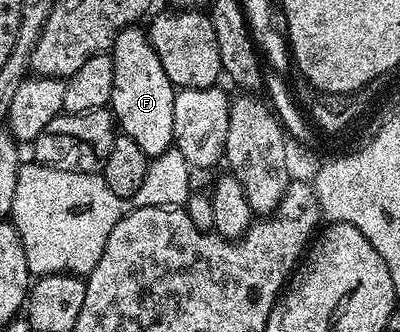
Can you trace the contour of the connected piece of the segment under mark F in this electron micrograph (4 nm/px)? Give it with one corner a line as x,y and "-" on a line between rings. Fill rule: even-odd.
139,25
127,26
114,40
110,55
113,60
113,94
110,109
119,133
138,144
149,159
173,149
174,96
177,87
162,69
162,60
154,52
147,33

